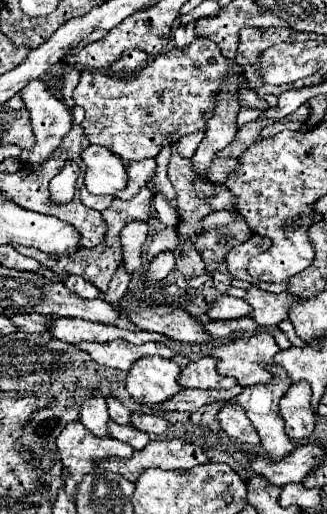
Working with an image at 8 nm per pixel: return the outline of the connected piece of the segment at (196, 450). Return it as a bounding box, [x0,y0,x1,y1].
[98,439,208,483]

